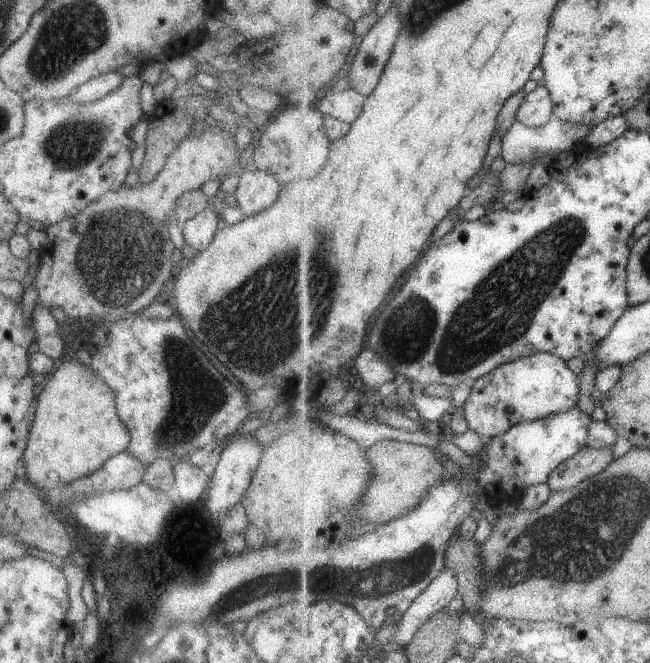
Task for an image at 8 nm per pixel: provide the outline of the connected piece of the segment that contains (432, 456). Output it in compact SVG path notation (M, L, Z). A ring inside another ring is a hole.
M388 439L378 442L367 455L374 467L374 477L364 498L362 514L365 524L388 523L408 516L424 502L428 490L447 476L442 462L443 452L428 446Z

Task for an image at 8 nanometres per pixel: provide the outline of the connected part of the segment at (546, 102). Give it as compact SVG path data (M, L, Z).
M538 87L524 100L516 120L530 127L544 127L555 117L555 103L551 91Z

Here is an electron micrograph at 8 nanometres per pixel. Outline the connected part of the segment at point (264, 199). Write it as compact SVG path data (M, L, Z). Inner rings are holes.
M249 170L236 179L234 192L240 210L245 216L267 210L279 198L282 186L273 175L264 170Z

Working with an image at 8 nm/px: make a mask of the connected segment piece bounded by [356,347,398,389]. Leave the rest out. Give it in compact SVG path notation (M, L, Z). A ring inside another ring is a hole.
M366 348L364 353L356 359L358 364L358 374L360 374L364 383L377 389L384 384L396 380L396 370L392 370L394 366L386 360L386 358L378 356L372 348Z

